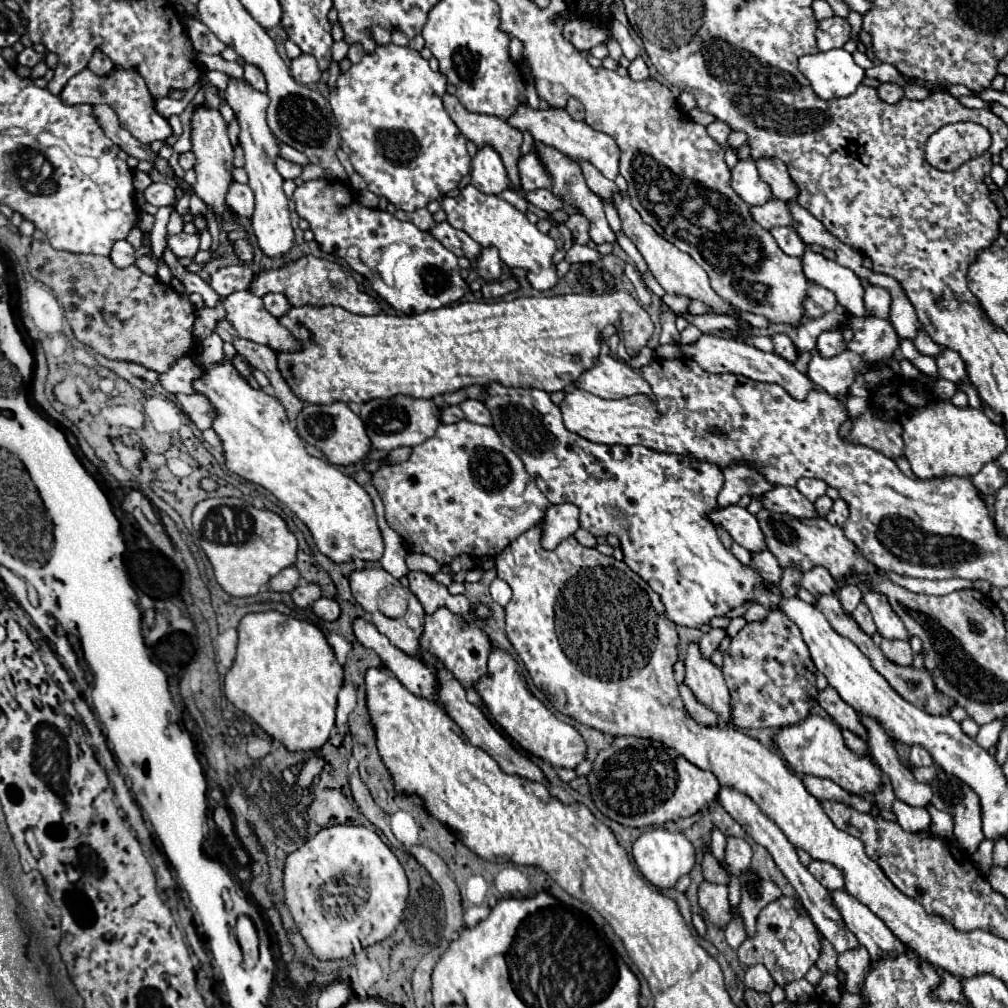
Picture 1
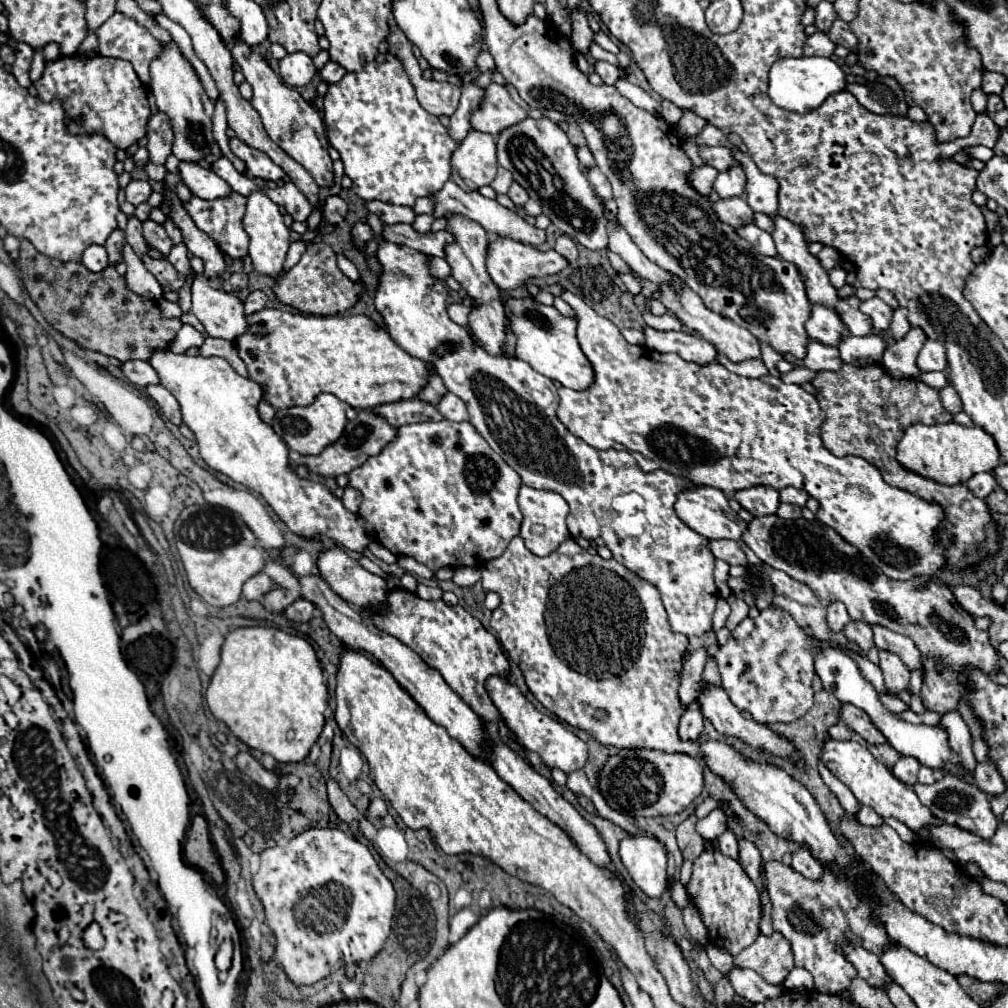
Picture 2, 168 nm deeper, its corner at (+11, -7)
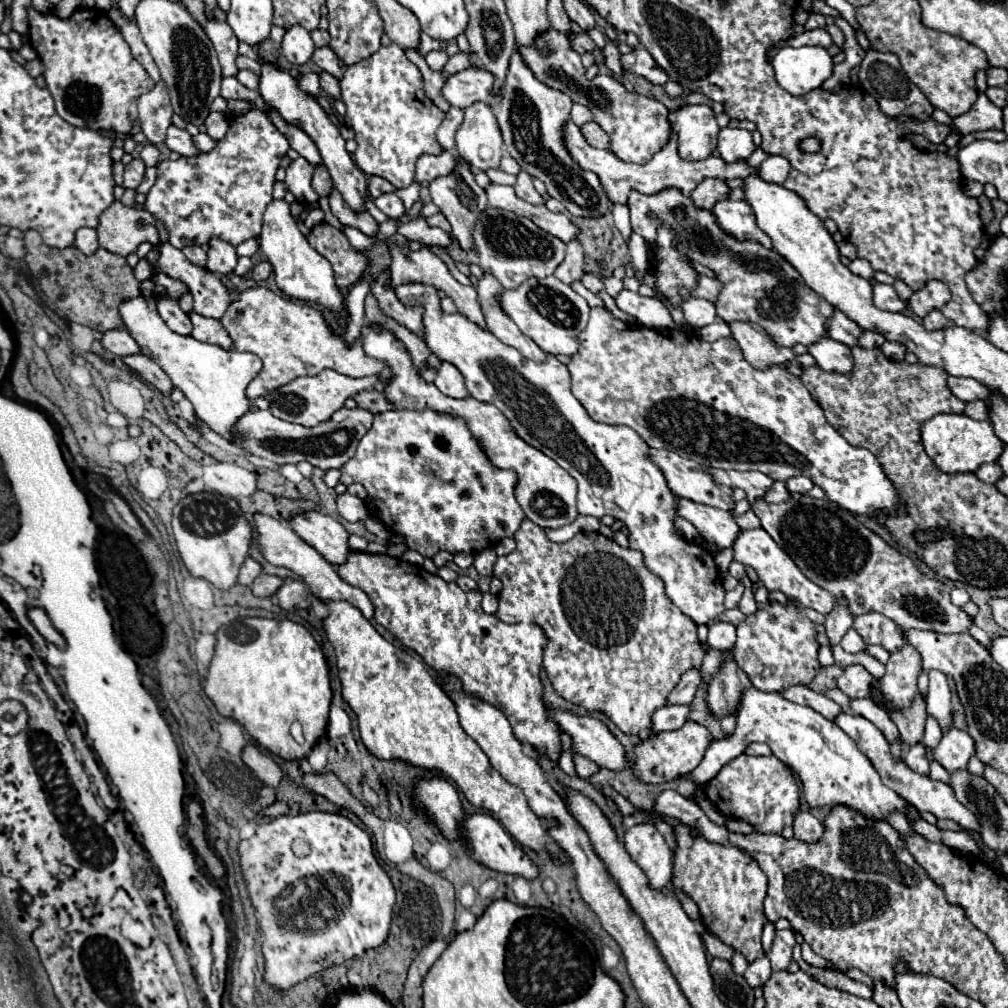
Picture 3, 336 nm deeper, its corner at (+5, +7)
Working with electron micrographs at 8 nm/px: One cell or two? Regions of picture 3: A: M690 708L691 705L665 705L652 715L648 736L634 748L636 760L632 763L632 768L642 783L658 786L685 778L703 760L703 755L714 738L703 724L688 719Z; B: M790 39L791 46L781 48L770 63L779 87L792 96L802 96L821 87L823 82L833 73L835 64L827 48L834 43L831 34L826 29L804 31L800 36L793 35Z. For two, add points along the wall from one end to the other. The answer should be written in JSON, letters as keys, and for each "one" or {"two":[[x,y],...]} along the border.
{"A":{"two":[[688,719],[674,729],[648,736]]},"B":{"two":[[791,46],[818,45],[826,49]]}}

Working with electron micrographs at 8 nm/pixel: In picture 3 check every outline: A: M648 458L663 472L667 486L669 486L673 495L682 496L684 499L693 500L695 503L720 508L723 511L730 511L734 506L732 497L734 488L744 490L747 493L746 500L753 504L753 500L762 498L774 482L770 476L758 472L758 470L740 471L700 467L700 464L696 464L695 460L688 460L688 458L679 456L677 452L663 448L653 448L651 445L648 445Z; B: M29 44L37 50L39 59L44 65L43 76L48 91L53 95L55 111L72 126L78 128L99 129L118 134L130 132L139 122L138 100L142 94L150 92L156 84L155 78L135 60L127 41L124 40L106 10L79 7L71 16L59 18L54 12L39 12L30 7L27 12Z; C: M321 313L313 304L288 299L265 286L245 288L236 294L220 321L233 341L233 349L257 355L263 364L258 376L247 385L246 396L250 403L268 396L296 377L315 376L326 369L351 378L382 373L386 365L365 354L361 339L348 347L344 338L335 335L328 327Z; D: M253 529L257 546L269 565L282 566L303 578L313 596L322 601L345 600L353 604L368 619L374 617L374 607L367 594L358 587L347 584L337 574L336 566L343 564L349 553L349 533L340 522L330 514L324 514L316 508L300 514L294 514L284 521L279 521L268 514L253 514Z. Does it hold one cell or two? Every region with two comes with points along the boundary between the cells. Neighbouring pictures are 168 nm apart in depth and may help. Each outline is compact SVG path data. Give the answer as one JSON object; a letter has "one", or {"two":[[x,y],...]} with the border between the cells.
{"A":{"two":[[704,467],[706,472],[717,483],[732,489]]},"B":"one","C":"one","D":{"two":[[285,520],[297,535],[335,567]]}}

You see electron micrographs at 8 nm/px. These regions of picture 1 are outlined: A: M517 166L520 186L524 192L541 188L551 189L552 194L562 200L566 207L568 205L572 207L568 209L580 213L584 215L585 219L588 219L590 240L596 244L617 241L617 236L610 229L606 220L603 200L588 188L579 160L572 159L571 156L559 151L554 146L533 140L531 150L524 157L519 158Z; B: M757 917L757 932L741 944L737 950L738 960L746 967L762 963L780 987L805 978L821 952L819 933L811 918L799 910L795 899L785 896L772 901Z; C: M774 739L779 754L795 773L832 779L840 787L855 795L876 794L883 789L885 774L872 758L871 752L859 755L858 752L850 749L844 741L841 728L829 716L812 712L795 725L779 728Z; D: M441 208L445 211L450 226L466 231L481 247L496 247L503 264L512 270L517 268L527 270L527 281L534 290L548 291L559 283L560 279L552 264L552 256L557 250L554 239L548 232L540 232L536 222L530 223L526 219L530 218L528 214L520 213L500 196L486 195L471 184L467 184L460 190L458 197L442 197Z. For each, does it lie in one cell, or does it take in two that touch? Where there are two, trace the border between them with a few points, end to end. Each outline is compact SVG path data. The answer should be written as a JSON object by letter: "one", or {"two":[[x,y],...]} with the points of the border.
{"A":{"two":[[530,151],[539,160],[544,172],[550,179],[551,188]]},"B":"one","C":"one","D":"one"}

